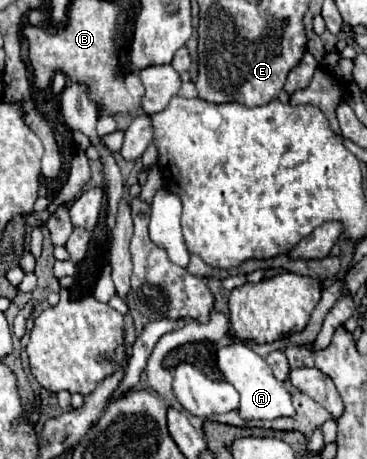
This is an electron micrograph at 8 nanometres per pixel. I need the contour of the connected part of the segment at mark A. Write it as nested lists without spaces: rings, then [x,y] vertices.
[[[233,342],[221,348],[217,352],[217,366],[227,378],[227,382],[231,382],[241,396],[239,416],[243,420],[275,420],[283,416],[295,416],[291,394],[287,392],[285,384],[273,376],[265,358],[257,356],[257,352],[253,352],[245,342]]]

